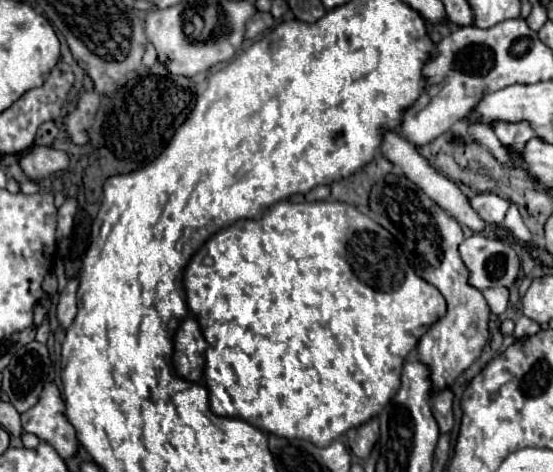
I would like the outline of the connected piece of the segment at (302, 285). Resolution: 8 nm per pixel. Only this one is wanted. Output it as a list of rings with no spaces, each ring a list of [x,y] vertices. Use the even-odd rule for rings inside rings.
[[[281,201],[263,211],[259,219],[243,219],[237,221],[235,225],[229,225],[227,229],[221,229],[209,239],[209,253],[205,243],[205,247],[201,247],[193,255],[191,263],[185,269],[183,285],[187,291],[187,305],[193,317],[199,321],[201,331],[209,343],[205,354],[205,383],[209,391],[211,411],[219,416],[241,417],[267,433],[285,439],[303,439],[317,447],[329,445],[331,441],[347,433],[351,427],[363,425],[387,405],[387,401],[399,391],[401,369],[405,359],[413,353],[421,335],[447,311],[445,299],[439,293],[439,289],[423,281],[413,271],[407,257],[401,255],[395,237],[391,241],[391,233],[387,233],[387,229],[371,221],[371,217],[367,217],[365,213],[341,201],[313,201],[313,203]],[[205,255],[213,259],[211,265],[203,265]]]

